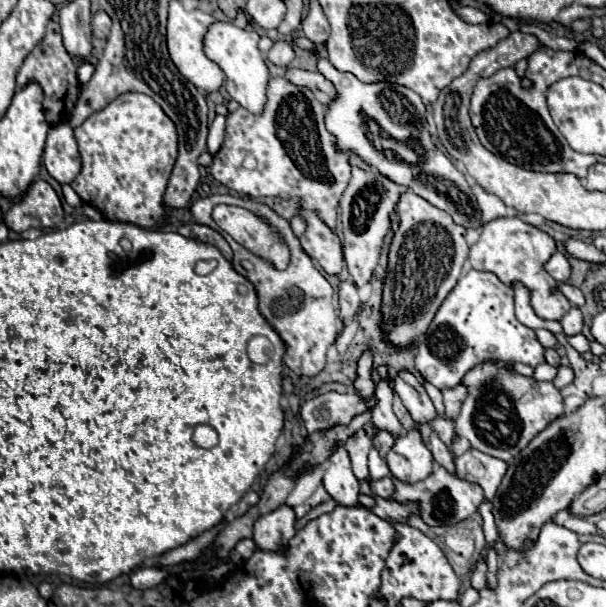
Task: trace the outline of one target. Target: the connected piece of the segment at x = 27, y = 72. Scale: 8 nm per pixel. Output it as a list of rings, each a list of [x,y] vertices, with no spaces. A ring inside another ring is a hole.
[[[49,21],[47,25],[47,33],[43,37],[43,41],[27,55],[19,75],[17,75],[17,87],[23,89],[27,83],[39,83],[43,89],[43,107],[45,107],[45,117],[47,123],[51,127],[65,123],[71,117],[71,111],[77,103],[79,97],[79,81],[77,81],[77,65],[75,61],[65,53],[63,41],[61,41],[61,33],[59,33],[59,25],[55,21]]]

